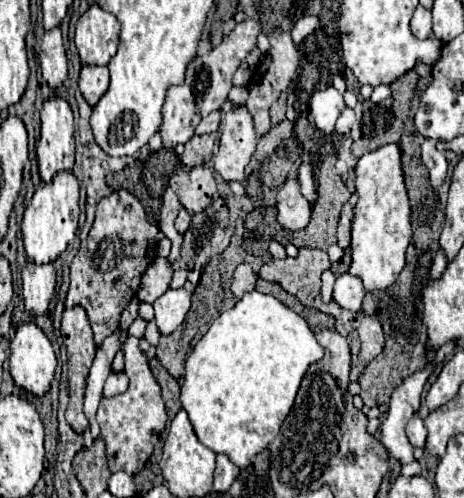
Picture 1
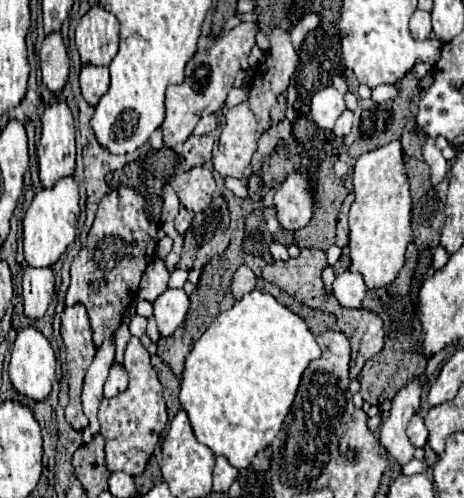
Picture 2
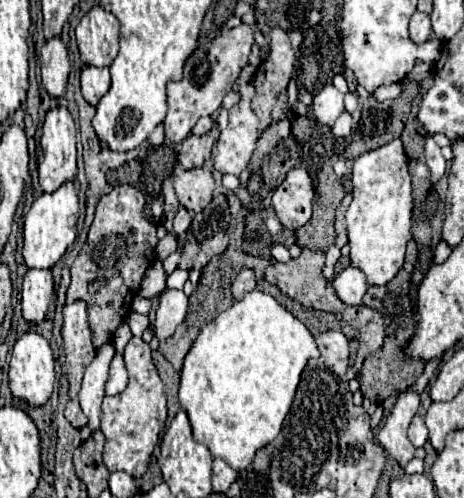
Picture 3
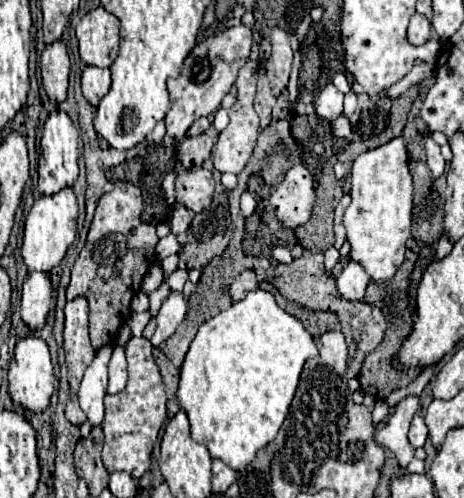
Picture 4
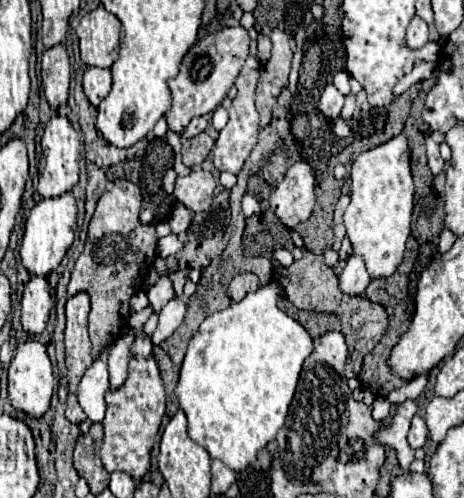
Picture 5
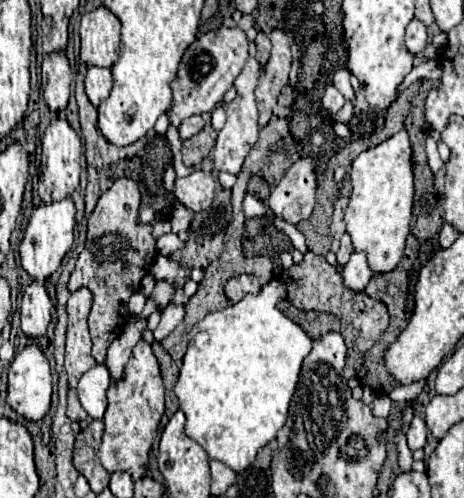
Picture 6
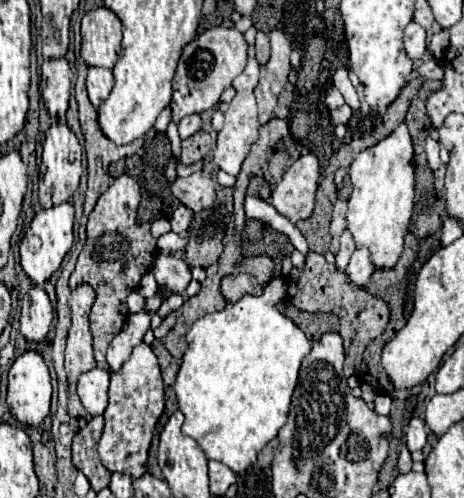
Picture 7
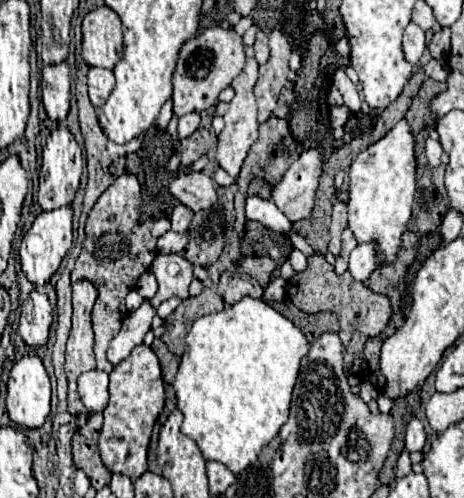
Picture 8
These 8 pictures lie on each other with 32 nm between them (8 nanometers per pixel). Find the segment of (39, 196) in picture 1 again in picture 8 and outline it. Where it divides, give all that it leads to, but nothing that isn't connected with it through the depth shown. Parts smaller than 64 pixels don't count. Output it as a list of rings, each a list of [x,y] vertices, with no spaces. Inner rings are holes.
[[[64,206],[52,212],[42,212],[22,238],[22,246],[20,246],[22,272],[36,288],[44,286],[52,278],[52,274],[58,270],[70,246],[72,246],[72,208]]]

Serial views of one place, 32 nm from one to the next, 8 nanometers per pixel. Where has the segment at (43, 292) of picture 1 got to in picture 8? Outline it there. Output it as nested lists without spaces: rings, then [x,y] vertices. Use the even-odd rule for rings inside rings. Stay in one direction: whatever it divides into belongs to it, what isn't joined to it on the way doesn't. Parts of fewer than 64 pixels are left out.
[[[32,292],[28,300],[22,304],[20,312],[18,332],[24,344],[30,348],[46,346],[50,324],[52,324],[52,306],[48,302],[48,296],[42,292]]]

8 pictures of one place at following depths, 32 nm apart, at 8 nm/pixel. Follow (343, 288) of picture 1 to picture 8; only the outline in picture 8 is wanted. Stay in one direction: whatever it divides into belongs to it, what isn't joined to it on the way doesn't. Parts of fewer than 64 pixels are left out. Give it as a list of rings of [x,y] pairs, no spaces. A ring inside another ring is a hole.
[[[368,242],[368,244],[358,244],[352,252],[350,252],[350,262],[348,262],[348,270],[352,272],[354,280],[366,282],[370,278],[370,274],[374,272],[374,268],[380,262],[380,254],[376,252],[376,244]]]

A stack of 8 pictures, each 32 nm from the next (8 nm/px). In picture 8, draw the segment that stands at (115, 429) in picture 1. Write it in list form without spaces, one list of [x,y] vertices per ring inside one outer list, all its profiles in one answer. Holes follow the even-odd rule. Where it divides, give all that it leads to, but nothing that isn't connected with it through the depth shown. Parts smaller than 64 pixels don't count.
[[[140,344],[132,354],[114,366],[110,372],[110,402],[104,408],[104,424],[98,436],[98,448],[102,462],[110,472],[138,480],[146,470],[146,450],[150,444],[152,426],[164,408],[164,382],[156,354]]]

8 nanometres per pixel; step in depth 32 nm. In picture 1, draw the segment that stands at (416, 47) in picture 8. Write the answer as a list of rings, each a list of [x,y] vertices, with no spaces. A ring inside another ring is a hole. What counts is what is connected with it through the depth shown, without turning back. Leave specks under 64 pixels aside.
[[[418,6],[414,16],[412,16],[412,20],[410,20],[410,30],[420,40],[428,38],[432,34],[432,12],[422,8],[422,6]]]

